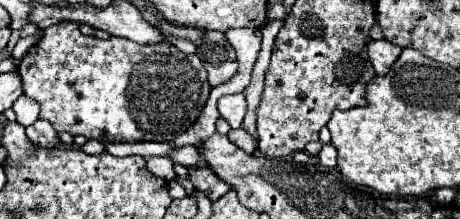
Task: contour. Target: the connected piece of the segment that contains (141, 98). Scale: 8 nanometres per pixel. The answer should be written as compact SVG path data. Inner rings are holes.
M57 22L49 26L43 32L43 38L31 46L31 50L23 56L17 68L21 80L23 80L23 92L25 96L33 98L41 106L41 120L49 120L57 132L69 132L73 136L85 136L85 138L95 138L101 142L139 142L139 140L151 140L151 142L173 142L177 136L181 136L201 114L207 94L211 92L211 86L207 82L207 70L203 68L201 60L197 56L187 56L181 50L177 50L173 44L163 42L163 44L135 44L127 38L117 38L111 36L109 40L101 40L97 36L83 36L79 32L79 22Z

